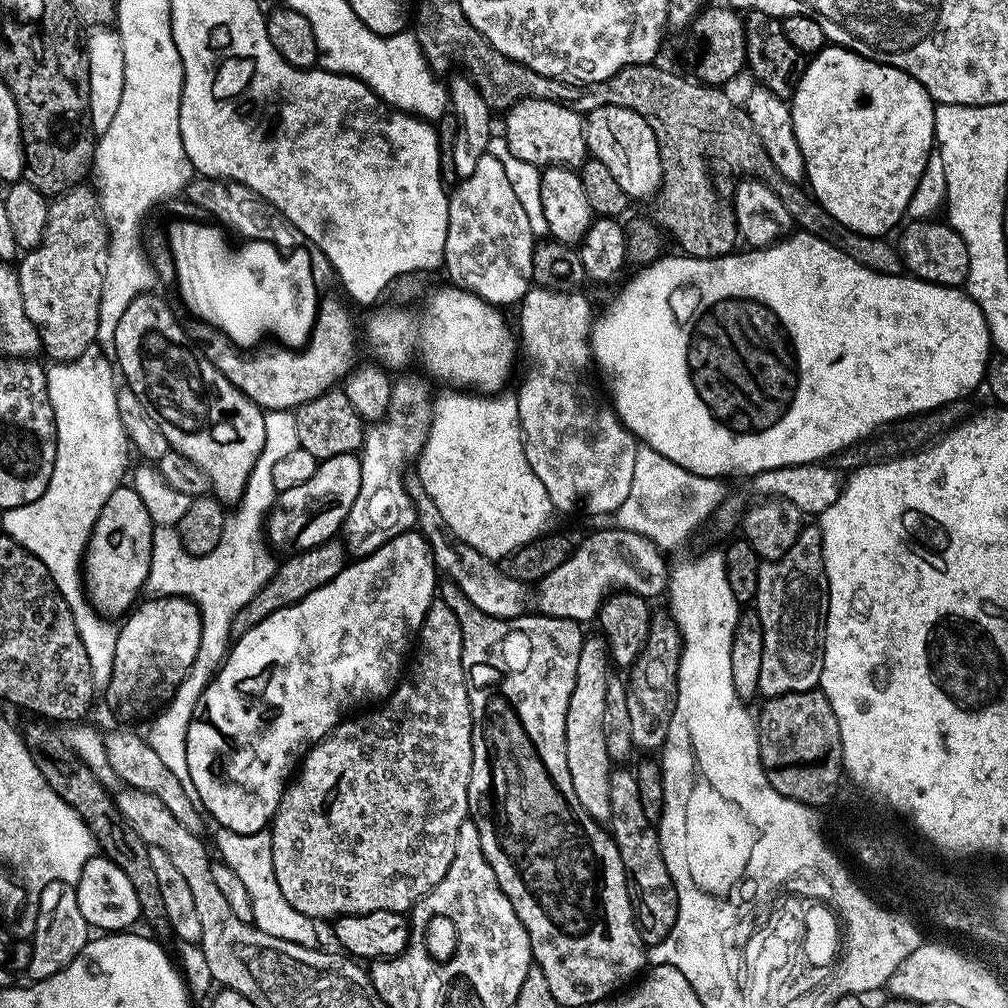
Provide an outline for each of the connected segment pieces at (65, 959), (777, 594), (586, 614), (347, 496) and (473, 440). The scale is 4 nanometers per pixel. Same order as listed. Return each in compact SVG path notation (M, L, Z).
M61 880L50 882L50 886L42 890L42 898L37 900L36 905L38 914L35 924L30 929L32 957L26 973L27 979L32 982L58 974L58 970L65 968L90 939L90 927L79 910L76 889L73 885Z
M805 526L798 542L782 554L782 558L761 563L754 610L762 622L762 674L758 674L759 695L785 696L795 692L813 691L820 683L824 665L824 631L828 621L828 579L824 573L824 551L819 527Z
M619 526L611 527L600 528L597 532L590 533L581 544L577 543L573 547L570 559L562 562L562 566L558 566L558 570L546 574L546 578L539 581L539 611L543 615L566 618L577 622L585 622L584 620L595 621L599 617L600 608L604 604L605 598L617 590L633 592L645 598L653 598L652 596L663 597L665 595L670 579L670 564L664 561L665 553L642 534L634 534L630 530Z
M355 452L338 454L317 463L314 475L302 486L279 493L272 511L266 517L266 540L277 553L291 554L325 544L343 529L354 498L358 498L358 486L362 486L362 466Z
M448 390L435 397L432 405L432 425L424 448L414 464L426 494L438 506L446 526L462 542L474 546L478 554L499 562L524 544L529 544L545 531L548 519L554 516L546 486L538 482L530 462L526 462L524 431L520 429L518 402L515 395L473 394L468 390Z

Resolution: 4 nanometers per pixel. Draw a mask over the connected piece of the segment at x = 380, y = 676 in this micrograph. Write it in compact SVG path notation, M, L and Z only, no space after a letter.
M409 530L403 532L398 538L386 542L378 550L371 552L369 556L353 559L333 580L326 582L326 586L314 590L314 594L306 594L306 598L302 598L302 602L298 602L294 606L286 606L282 610L270 614L270 618L262 618L262 622L258 622L258 626L246 630L246 634L235 637L234 643L228 649L228 655L224 658L224 663L220 665L219 672L213 676L212 681L201 694L201 698L194 708L189 732L186 734L186 757L190 776L195 789L198 790L198 798L203 811L209 817L212 815L217 820L215 823L219 827L229 828L242 834L265 831L271 825L272 818L276 815L276 807L280 805L280 800L284 796L286 781L297 771L305 752L312 745L318 743L323 736L328 735L341 720L345 719L347 712L344 711L347 708L352 708L355 704L364 704L367 700L380 702L392 695L406 666L404 652L408 640L411 637L413 639L419 633L426 610L432 605L432 601L437 595L438 579L436 580L436 576L438 577L438 569L432 560L432 551L426 538L421 536L419 531Z

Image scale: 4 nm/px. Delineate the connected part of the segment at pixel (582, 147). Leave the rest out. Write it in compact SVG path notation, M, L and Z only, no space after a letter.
M520 100L510 109L507 109L502 135L508 143L510 154L514 158L522 158L522 162L530 162L537 166L561 164L564 168L579 169L585 160L589 159L589 151L584 137L585 117L568 109L564 102L559 100Z

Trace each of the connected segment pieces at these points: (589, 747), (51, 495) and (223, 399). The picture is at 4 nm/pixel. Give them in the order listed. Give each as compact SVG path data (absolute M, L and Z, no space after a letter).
M589 635L578 654L578 670L574 678L574 694L566 706L566 766L570 769L570 783L582 810L590 818L601 822L612 819L610 810L610 774L614 765L606 750L606 686L610 679L608 643L603 635Z
M97 343L91 344L90 347L86 349L77 360L65 360L63 362L49 363L46 371L48 374L50 406L54 410L54 418L56 419L56 457L54 458L54 470L50 474L48 489L46 489L42 494L42 498L38 498L26 506L3 509L2 515L4 515L4 528L2 528L2 532L3 535L10 537L14 542L18 542L26 550L30 550L30 554L34 554L34 558L38 558L38 562L42 562L42 566L46 566L46 570L50 570L50 578L54 578L54 586L58 586L58 590L62 594L62 598L66 598L66 602L70 606L70 610L76 615L78 634L86 646L86 654L90 658L90 666L92 667L92 677L94 678L94 682L97 684L97 686L106 686L110 682L112 671L114 670L114 646L116 645L116 633L118 628L115 623L109 622L107 619L105 619L105 617L101 616L95 608L92 607L84 587L82 565L84 563L84 554L88 546L88 539L94 530L94 522L98 522L98 514L102 514L102 506L106 506L106 498L110 498L110 494L114 494L114 490L121 487L123 480L120 479L123 478L124 471L126 471L125 476L129 471L128 452L130 456L130 445L128 443L128 435L122 430L122 421L118 418L118 398L116 397L118 376L114 371L113 361L110 361L104 357L102 350L100 349L100 345Z
M145 294L134 298L118 322L114 342L119 375L126 387L138 394L138 402L146 406L146 414L154 418L158 430L166 434L169 449L190 458L194 466L208 475L211 495L221 504L235 506L240 503L248 485L250 470L254 468L254 462L258 454L262 454L262 446L266 442L265 409L258 407L253 400L246 398L246 394L242 394L242 390L234 387L224 377L224 370L214 370L214 366L210 366L207 358L194 347L184 332L181 317L176 317L171 306L156 295Z

